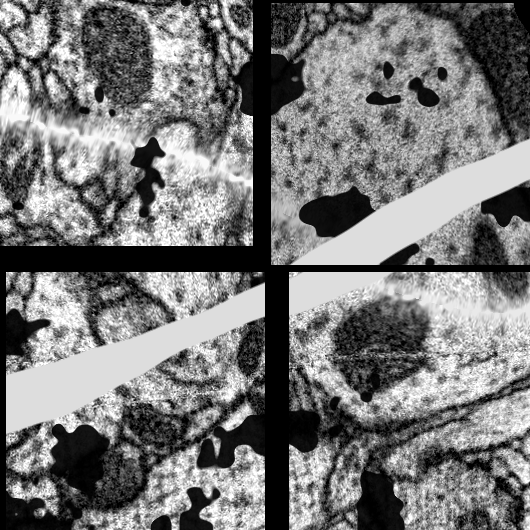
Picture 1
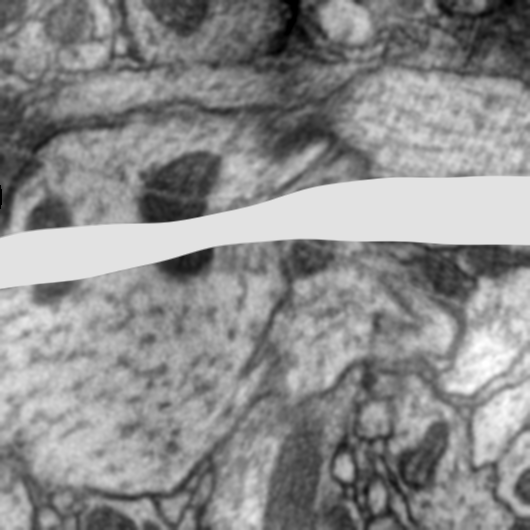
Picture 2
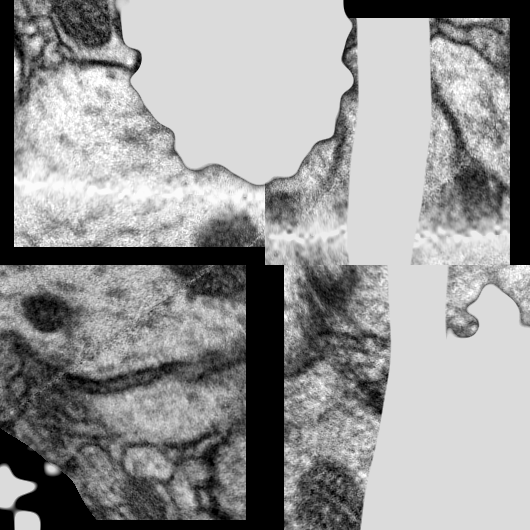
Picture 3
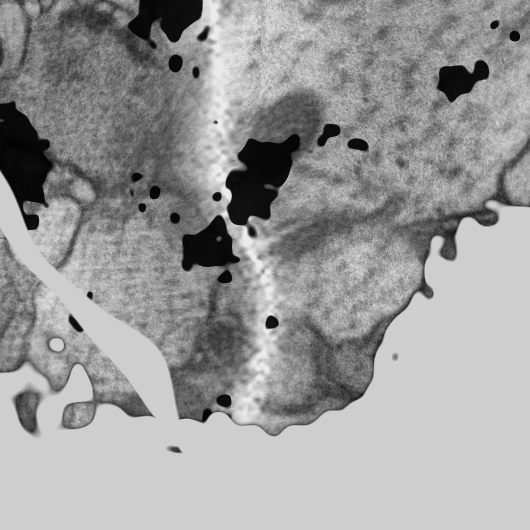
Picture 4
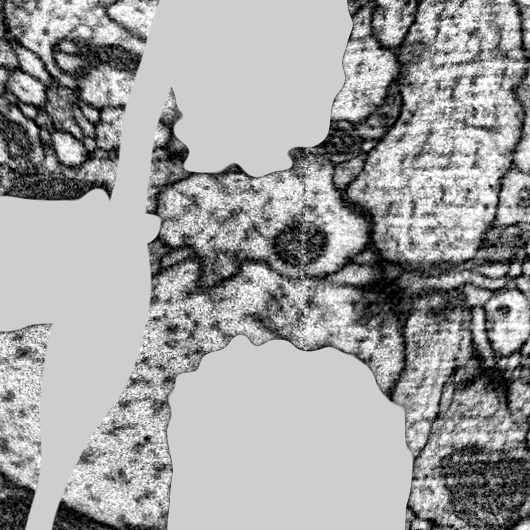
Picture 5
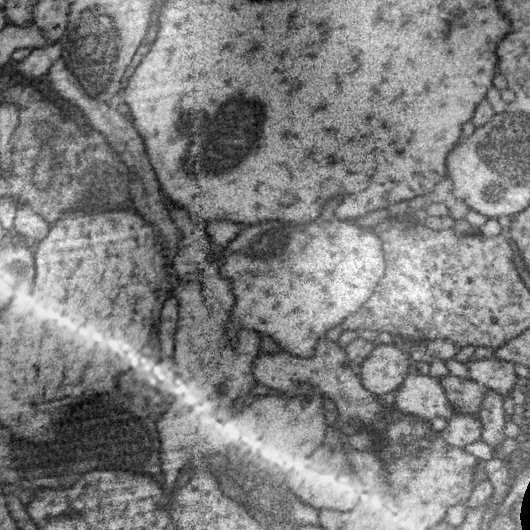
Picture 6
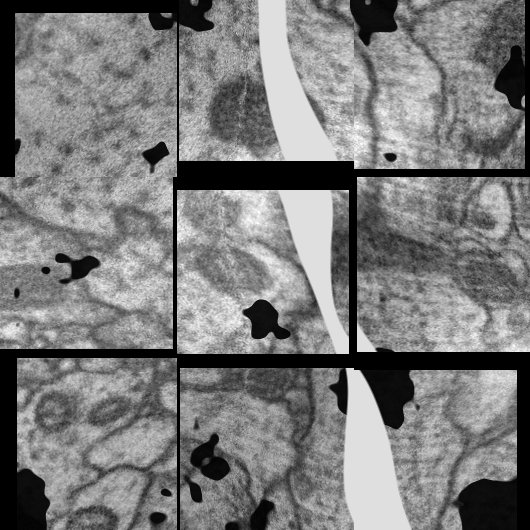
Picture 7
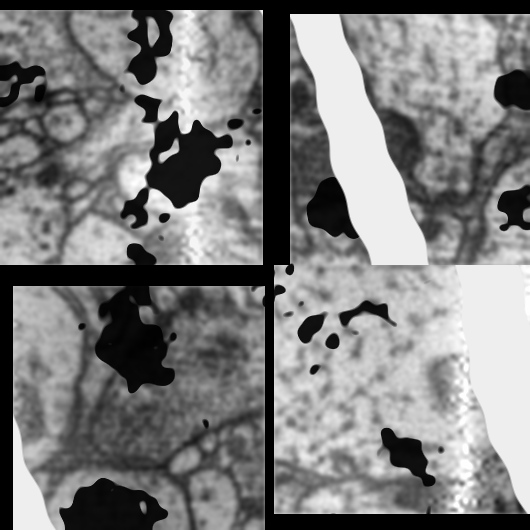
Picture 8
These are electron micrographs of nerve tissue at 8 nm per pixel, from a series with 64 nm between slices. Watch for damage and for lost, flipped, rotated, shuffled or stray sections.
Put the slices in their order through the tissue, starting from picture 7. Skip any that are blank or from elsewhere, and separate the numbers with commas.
7, 5, 2, 3, 1, 4, 8, 6

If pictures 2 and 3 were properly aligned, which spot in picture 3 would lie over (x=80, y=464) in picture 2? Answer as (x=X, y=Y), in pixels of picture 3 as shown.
(x=77, y=98)

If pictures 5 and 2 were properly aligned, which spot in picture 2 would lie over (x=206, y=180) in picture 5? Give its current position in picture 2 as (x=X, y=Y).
(x=354, y=346)

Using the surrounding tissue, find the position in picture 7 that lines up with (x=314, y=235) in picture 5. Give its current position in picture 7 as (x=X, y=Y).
(x=246, y=275)

